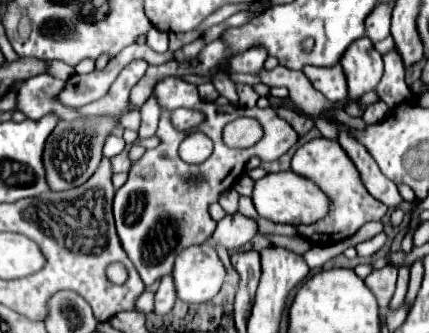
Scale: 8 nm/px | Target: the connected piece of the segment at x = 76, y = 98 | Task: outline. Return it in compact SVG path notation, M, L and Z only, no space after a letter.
M108 66L104 70L94 70L90 74L74 74L66 80L64 90L56 96L58 102L62 102L64 106L72 106L72 108L80 108L84 104L90 104L98 98L102 98L110 84L116 80L114 76L114 66Z

